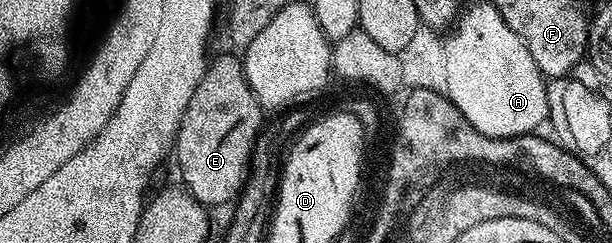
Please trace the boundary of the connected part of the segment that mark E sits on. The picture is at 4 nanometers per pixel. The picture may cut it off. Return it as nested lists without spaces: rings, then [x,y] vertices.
[[[221,55],[214,63],[212,60],[183,113],[175,140],[180,182],[206,209],[232,204],[241,194],[249,174],[253,146],[263,127],[261,115],[263,108],[247,81],[244,62],[233,55]]]

